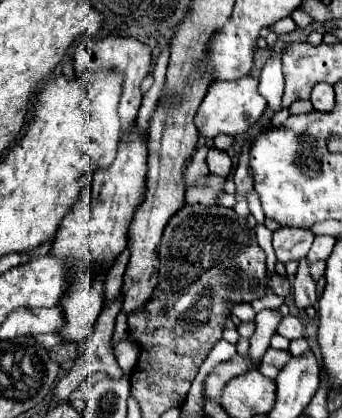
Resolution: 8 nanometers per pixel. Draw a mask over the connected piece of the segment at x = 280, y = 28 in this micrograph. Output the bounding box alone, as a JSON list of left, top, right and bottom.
[271,16,297,35]

